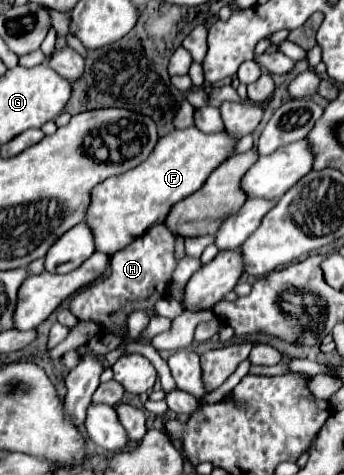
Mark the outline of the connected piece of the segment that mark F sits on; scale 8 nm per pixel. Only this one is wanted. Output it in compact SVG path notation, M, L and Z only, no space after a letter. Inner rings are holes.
M196 127L174 129L158 141L152 157L144 163L96 185L92 189L92 203L86 215L86 223L94 231L96 249L112 255L130 245L136 237L142 237L152 225L164 223L172 205L196 193L210 173L234 153L236 145L238 139L226 129L220 133L204 133Z

